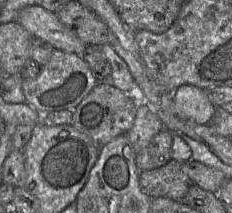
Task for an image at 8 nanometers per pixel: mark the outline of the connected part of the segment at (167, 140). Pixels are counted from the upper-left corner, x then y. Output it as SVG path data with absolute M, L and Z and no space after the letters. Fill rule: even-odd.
M163 129L137 154L136 163L141 172L162 167L172 159L173 137L172 132Z

